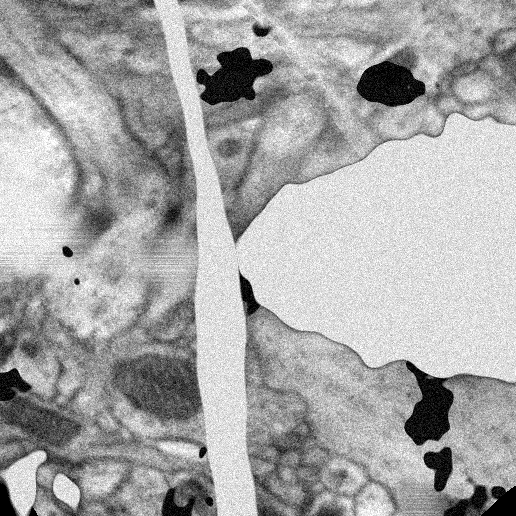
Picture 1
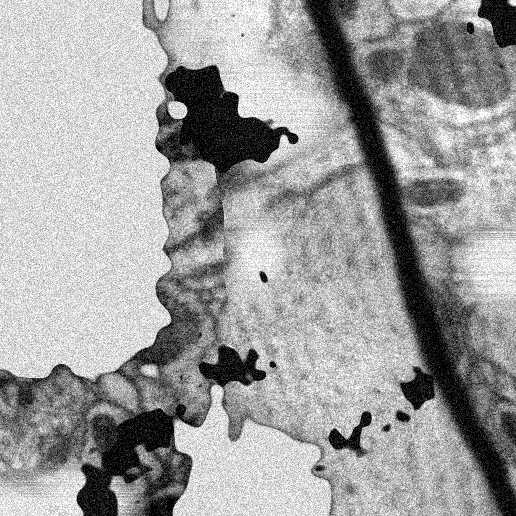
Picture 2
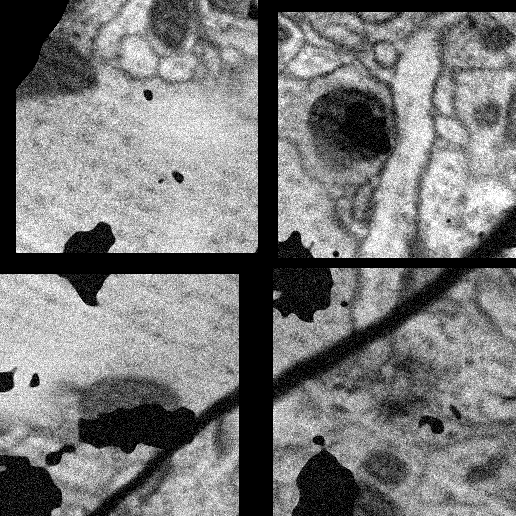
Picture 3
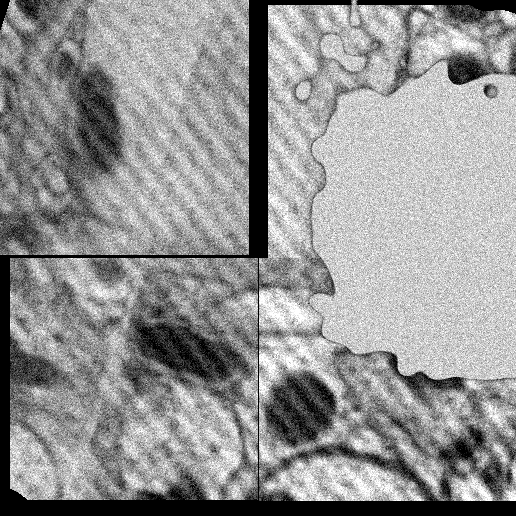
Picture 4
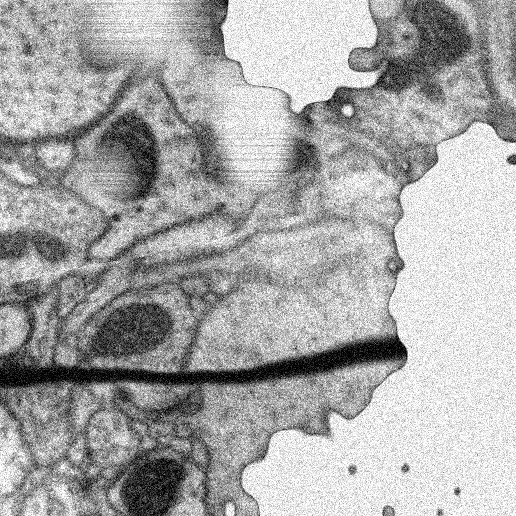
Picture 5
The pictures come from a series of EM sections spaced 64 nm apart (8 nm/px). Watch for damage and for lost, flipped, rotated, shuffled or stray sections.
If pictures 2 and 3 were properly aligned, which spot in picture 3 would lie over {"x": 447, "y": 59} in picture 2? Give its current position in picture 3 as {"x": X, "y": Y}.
{"x": 366, "y": 515}

